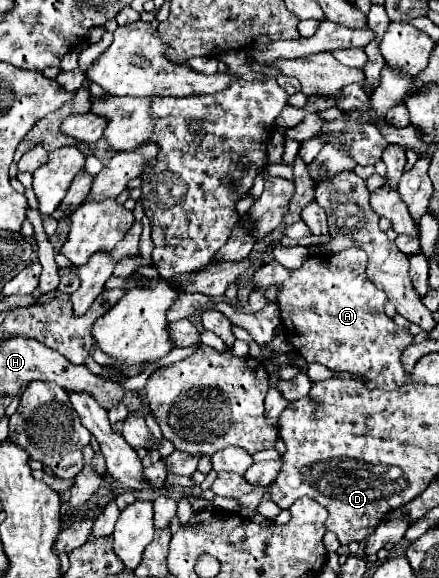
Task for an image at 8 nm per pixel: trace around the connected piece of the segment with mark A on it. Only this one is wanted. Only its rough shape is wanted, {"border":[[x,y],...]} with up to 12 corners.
{"border":[[358,248],[270,262],[308,364],[398,390],[412,334],[384,314]]}

